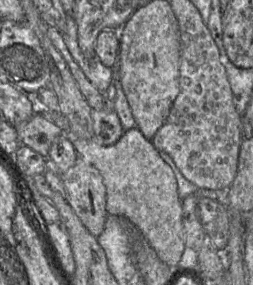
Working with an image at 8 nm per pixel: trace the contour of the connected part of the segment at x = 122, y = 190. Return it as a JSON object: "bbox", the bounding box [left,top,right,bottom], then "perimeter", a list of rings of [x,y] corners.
{"bbox":[44,112,185,267],"perimeter":[[[60,112],[44,115],[67,136],[78,157],[100,173],[105,186],[107,214],[127,219],[164,263],[170,267],[177,266],[185,249],[182,200],[178,196],[177,181],[172,169],[162,160],[152,142],[135,127],[124,131],[114,145],[102,146],[96,142],[94,131],[91,139],[80,139],[69,134],[68,119]]]}

